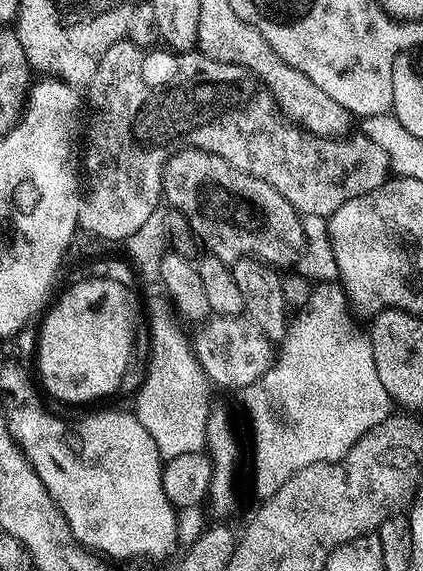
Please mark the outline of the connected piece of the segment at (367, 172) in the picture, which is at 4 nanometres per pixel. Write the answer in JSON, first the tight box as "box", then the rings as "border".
{"box":[79,38,389,242],"border":[[[124,38],[119,40],[101,58],[101,66],[97,66],[97,74],[93,74],[90,84],[85,88],[85,104],[91,107],[91,121],[87,124],[87,149],[81,152],[81,172],[85,177],[85,210],[79,214],[79,228],[82,231],[92,232],[95,236],[100,236],[103,240],[119,240],[126,242],[131,235],[136,234],[141,226],[149,221],[149,216],[153,214],[156,208],[160,207],[161,197],[163,196],[163,168],[167,164],[173,152],[180,152],[183,148],[196,148],[202,152],[212,152],[225,162],[237,166],[239,172],[249,174],[253,178],[261,178],[261,182],[269,182],[281,198],[285,198],[295,208],[295,211],[307,216],[323,216],[329,218],[333,210],[341,210],[344,202],[355,200],[360,194],[369,194],[378,192],[381,185],[388,183],[389,180],[389,160],[386,152],[381,150],[380,146],[370,140],[369,137],[362,134],[352,135],[348,144],[319,144],[318,141],[300,139],[295,132],[287,132],[282,124],[276,122],[276,116],[271,112],[271,104],[268,103],[268,96],[261,91],[259,82],[245,68],[236,64],[226,64],[217,62],[213,58],[204,56],[198,50],[176,54],[170,50],[148,50],[139,48],[132,44],[130,40]]]}

